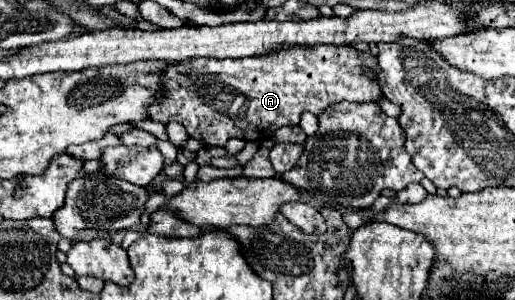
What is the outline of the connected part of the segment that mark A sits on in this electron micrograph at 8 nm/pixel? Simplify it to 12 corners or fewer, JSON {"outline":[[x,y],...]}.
{"outline":[[353,46],[193,58],[149,110],[205,146],[381,102]]}

